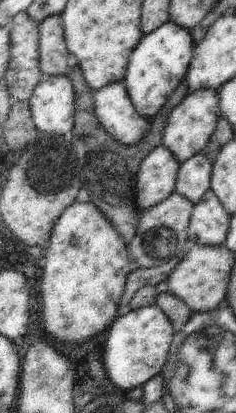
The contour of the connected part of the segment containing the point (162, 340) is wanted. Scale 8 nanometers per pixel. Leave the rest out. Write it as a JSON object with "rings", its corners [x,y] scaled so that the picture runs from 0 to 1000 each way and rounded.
{"rings":[[[661,736],[555,751],[504,768],[432,823],[445,867],[432,874],[470,925],[521,944],[564,944],[691,896],[708,903],[733,898],[742,877],[754,877],[754,852],[725,852],[733,811],[725,777]]]}

